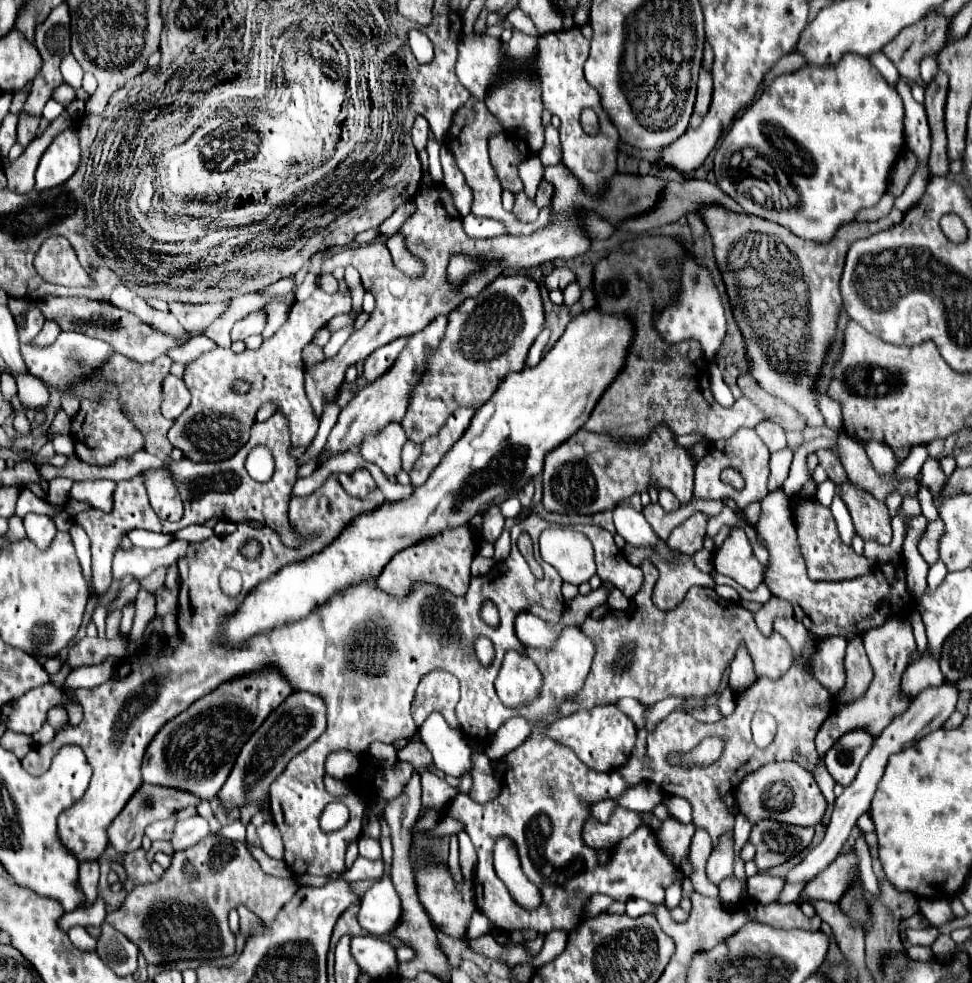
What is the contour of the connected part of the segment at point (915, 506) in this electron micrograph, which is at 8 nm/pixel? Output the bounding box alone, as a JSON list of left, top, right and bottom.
[901,495,921,515]

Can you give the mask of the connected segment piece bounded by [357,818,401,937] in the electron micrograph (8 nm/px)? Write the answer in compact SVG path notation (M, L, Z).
M384 818L380 819L382 857L385 863L385 873L381 881L373 883L373 887L363 895L359 909L359 925L377 937L389 935L393 927L397 927L401 919L401 899L391 883L390 870L393 848L390 839L390 829Z

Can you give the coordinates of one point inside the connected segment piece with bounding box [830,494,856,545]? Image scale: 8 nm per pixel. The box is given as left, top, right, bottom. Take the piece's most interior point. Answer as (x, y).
(843, 519)

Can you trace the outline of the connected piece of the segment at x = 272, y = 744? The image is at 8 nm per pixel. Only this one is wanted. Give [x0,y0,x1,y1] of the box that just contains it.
[219,693,325,813]

